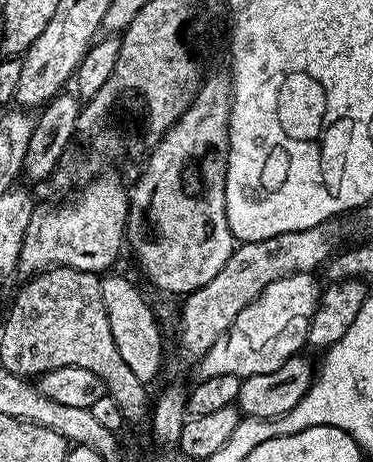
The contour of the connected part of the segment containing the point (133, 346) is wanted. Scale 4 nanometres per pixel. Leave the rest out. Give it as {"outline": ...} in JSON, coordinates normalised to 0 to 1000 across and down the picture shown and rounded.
{"outline":[[[284,591],[271,602],[271,630],[276,658],[287,667],[287,693],[298,701],[298,727],[308,727],[308,753],[319,753],[319,771],[330,771],[354,810],[373,814],[383,829],[408,829],[408,818],[432,801],[432,773],[442,766],[442,749],[432,742],[432,706],[397,649],[378,639],[375,623],[351,604],[303,591]]]}

